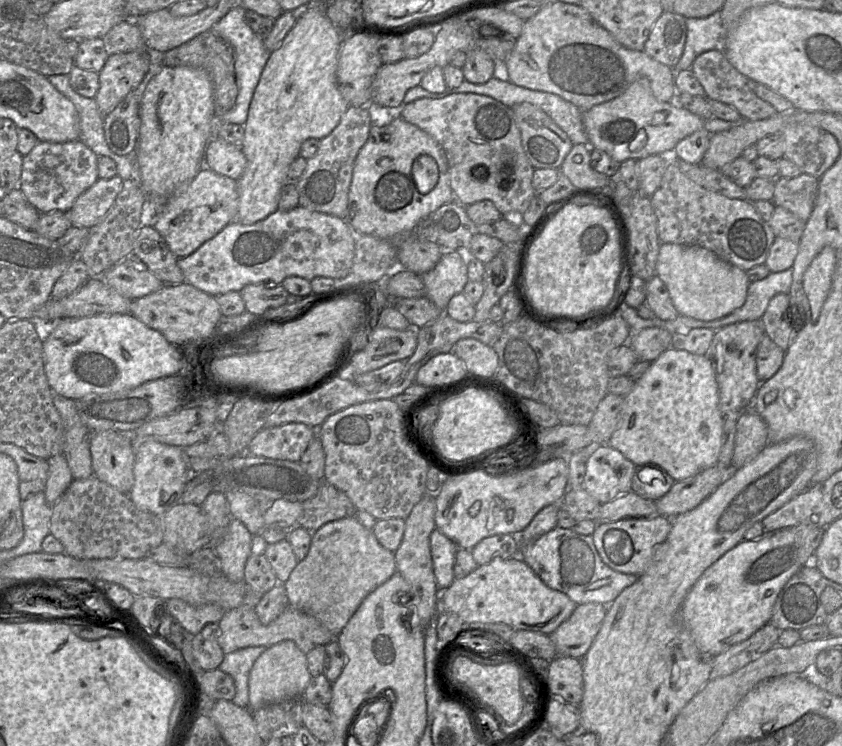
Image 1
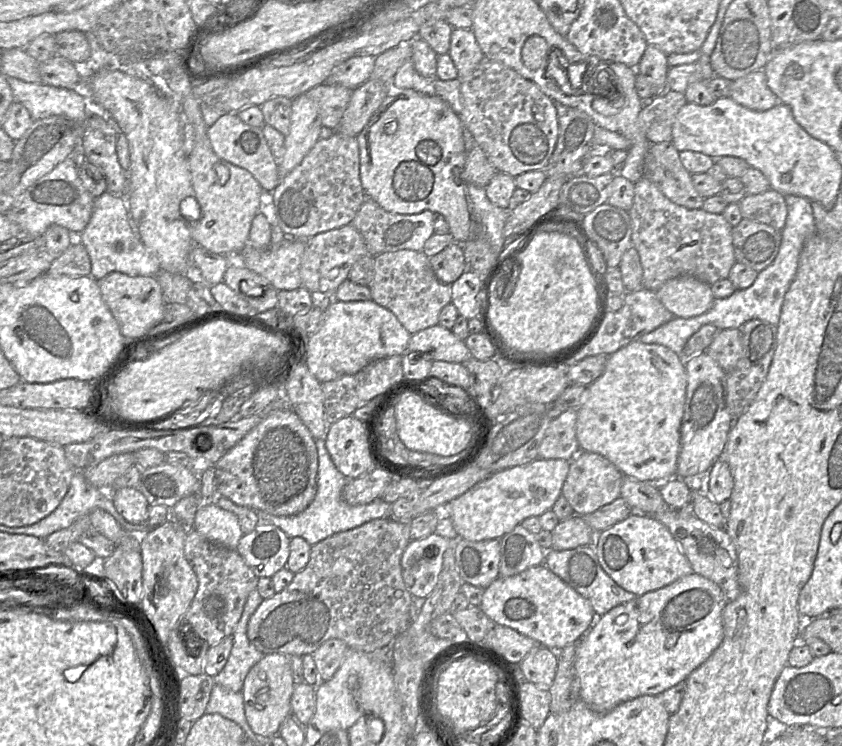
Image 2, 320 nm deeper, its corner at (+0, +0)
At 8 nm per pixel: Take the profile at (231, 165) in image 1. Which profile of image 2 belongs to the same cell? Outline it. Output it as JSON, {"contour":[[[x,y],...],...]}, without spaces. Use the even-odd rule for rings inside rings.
{"contour":[[[226,113],[207,128],[207,135],[219,158],[246,169],[258,181],[263,191],[273,193],[279,184],[278,161],[273,157],[261,128],[244,123],[237,113]]]}

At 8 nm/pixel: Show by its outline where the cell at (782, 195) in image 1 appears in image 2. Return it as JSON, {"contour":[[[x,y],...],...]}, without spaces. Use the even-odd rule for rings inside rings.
{"contour":[[[774,189],[755,195],[745,195],[739,201],[744,219],[755,220],[782,231],[787,217],[785,196]]]}

